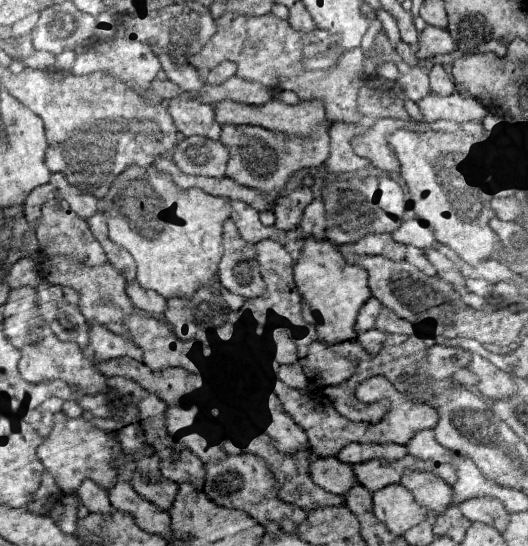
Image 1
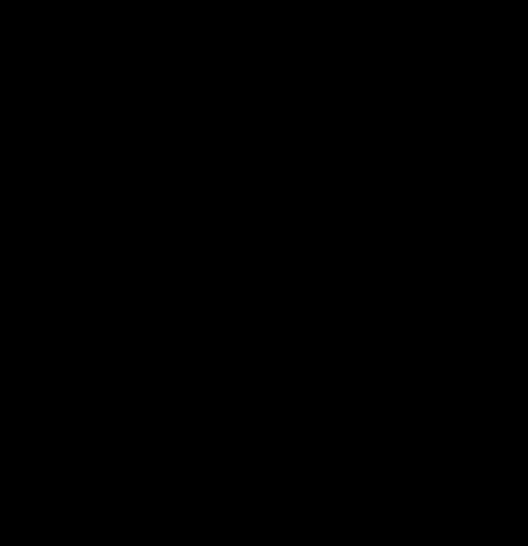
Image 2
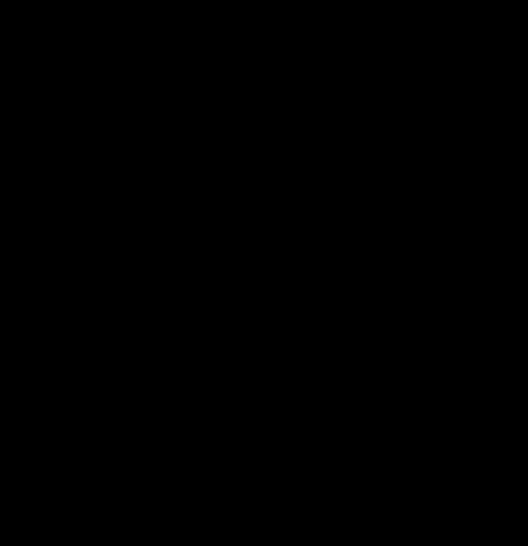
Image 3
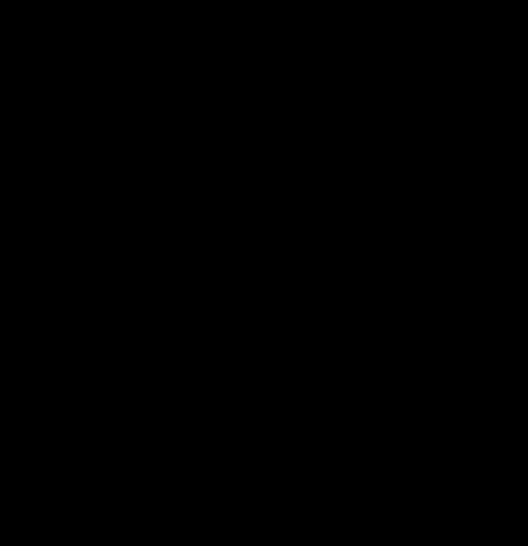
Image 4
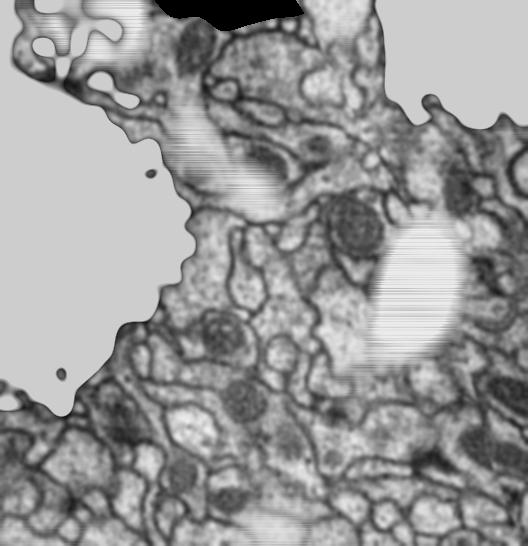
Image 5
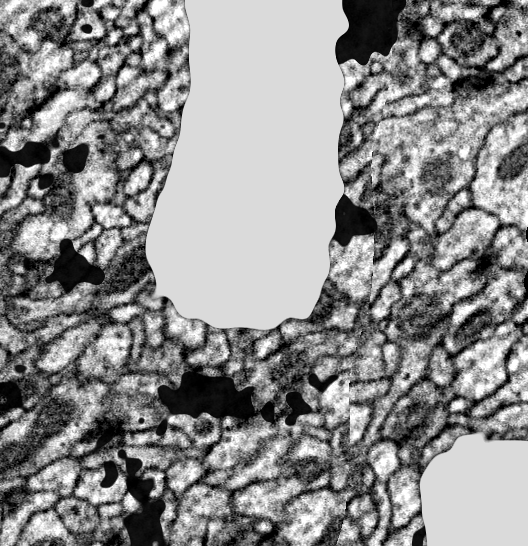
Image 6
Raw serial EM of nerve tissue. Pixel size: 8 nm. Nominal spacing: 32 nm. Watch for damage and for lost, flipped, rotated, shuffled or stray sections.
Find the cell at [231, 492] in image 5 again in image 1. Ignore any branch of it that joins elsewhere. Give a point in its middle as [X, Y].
[245, 482]

